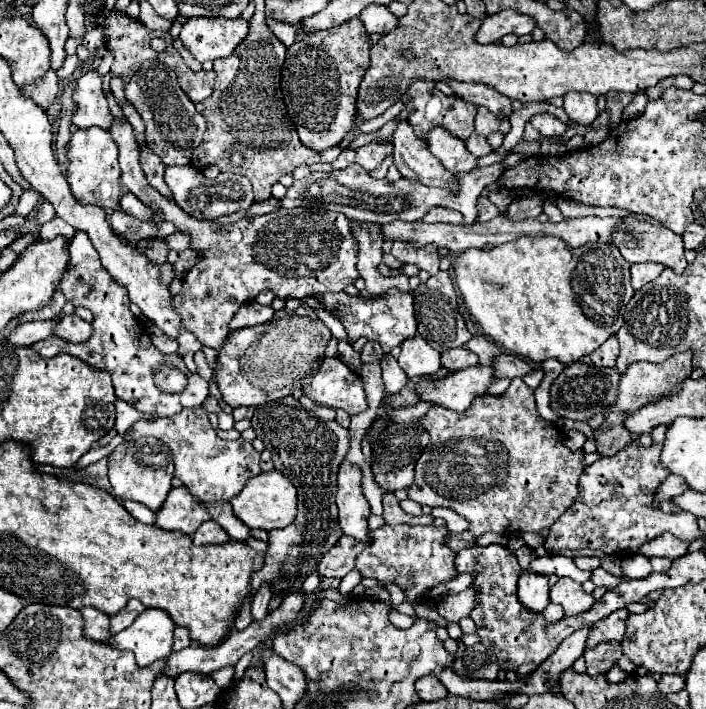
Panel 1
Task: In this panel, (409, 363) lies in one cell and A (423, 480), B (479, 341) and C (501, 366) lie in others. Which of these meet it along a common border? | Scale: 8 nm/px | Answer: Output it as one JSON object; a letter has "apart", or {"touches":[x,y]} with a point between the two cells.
{"A":"apart","B":"apart","C":"apart"}

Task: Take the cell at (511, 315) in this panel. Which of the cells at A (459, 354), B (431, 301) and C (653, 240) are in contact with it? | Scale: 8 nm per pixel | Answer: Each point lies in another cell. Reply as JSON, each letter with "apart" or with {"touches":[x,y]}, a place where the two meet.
{"A":"apart","B":{"touches":[455,286]},"C":{"touches":[620,253]}}

